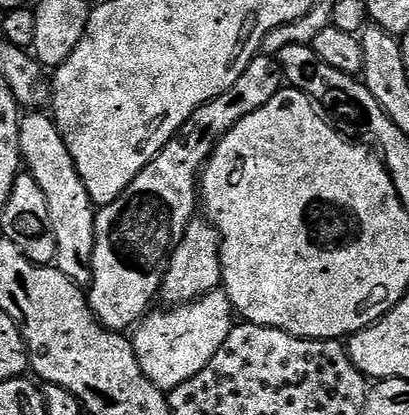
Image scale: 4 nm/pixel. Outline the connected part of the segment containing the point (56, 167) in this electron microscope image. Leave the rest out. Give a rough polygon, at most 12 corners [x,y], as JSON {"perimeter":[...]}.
{"perimeter":[[48,112],[21,143],[56,233],[54,265],[92,284],[97,207]]}

